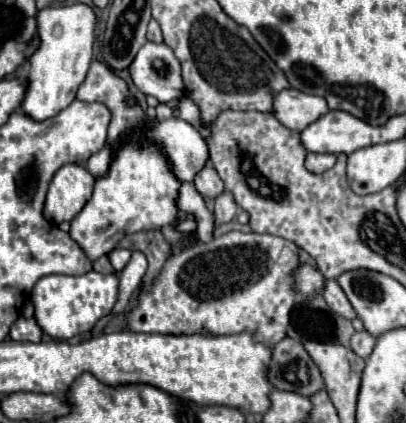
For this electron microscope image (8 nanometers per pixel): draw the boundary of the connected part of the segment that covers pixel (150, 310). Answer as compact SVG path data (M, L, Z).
M230 231L226 235L214 237L210 243L198 241L196 245L192 245L186 251L174 253L174 257L164 263L164 267L162 267L162 271L158 275L158 281L154 281L148 287L148 291L142 291L138 307L128 313L128 325L130 325L132 331L140 331L140 333L168 333L168 335L194 335L194 333L200 333L200 335L232 335L232 333L250 333L256 343L264 343L266 347L274 347L280 339L286 337L286 329L288 329L288 321L290 321L290 309L292 309L294 299L296 299L296 291L292 287L292 273L294 273L294 269L298 265L300 265L298 247L292 241L286 241L282 237L268 235L268 233L260 235L260 233Z

